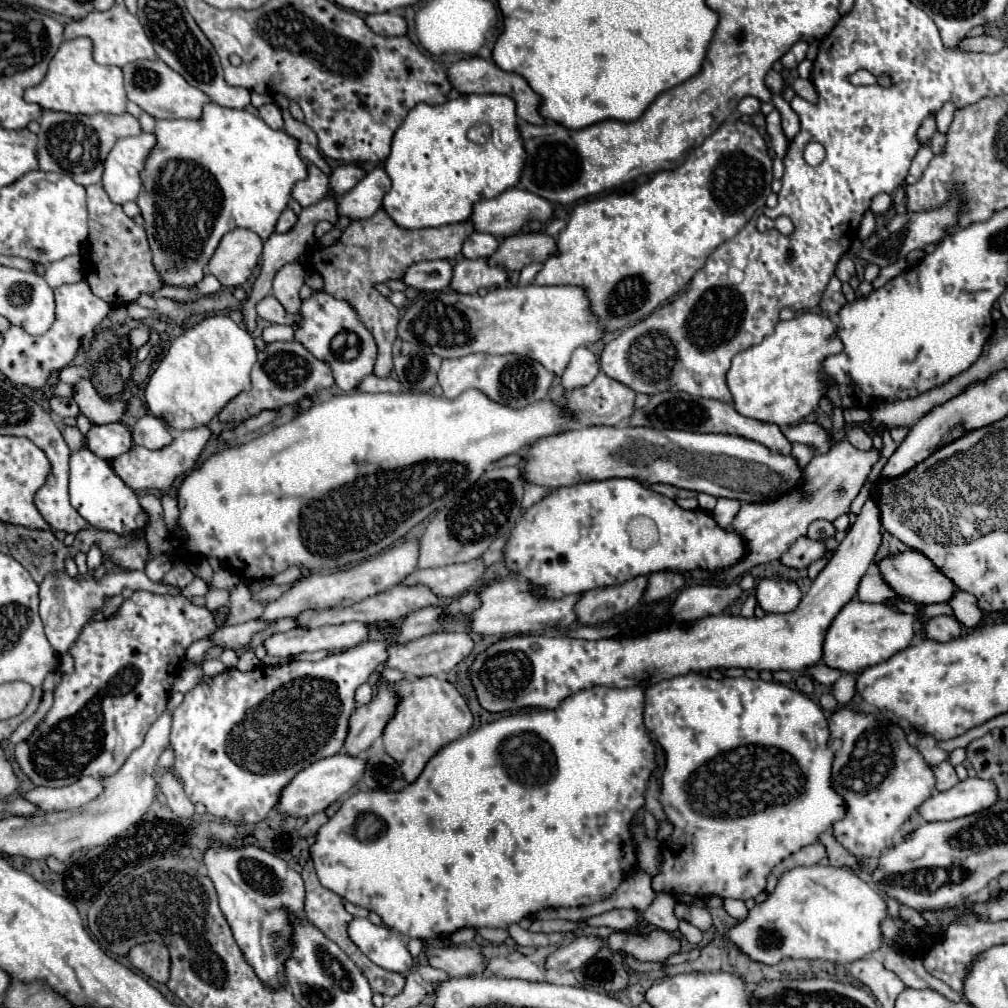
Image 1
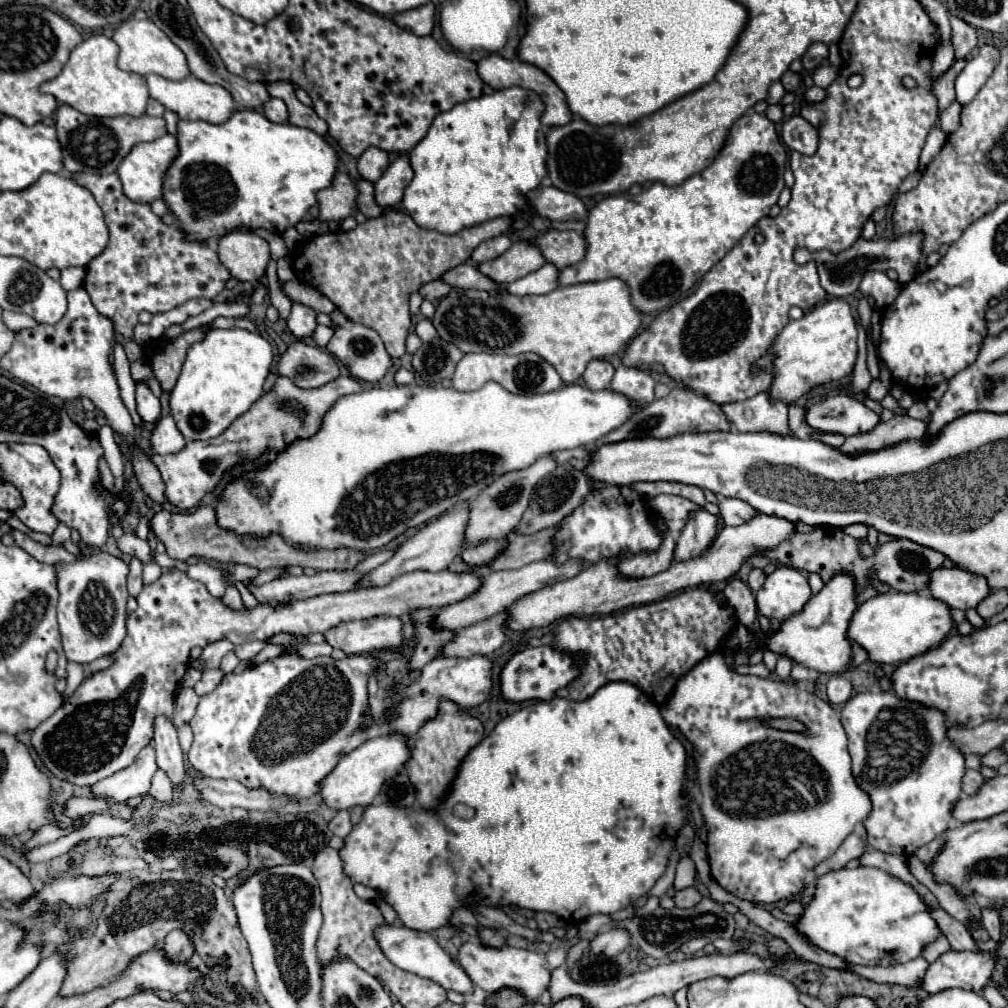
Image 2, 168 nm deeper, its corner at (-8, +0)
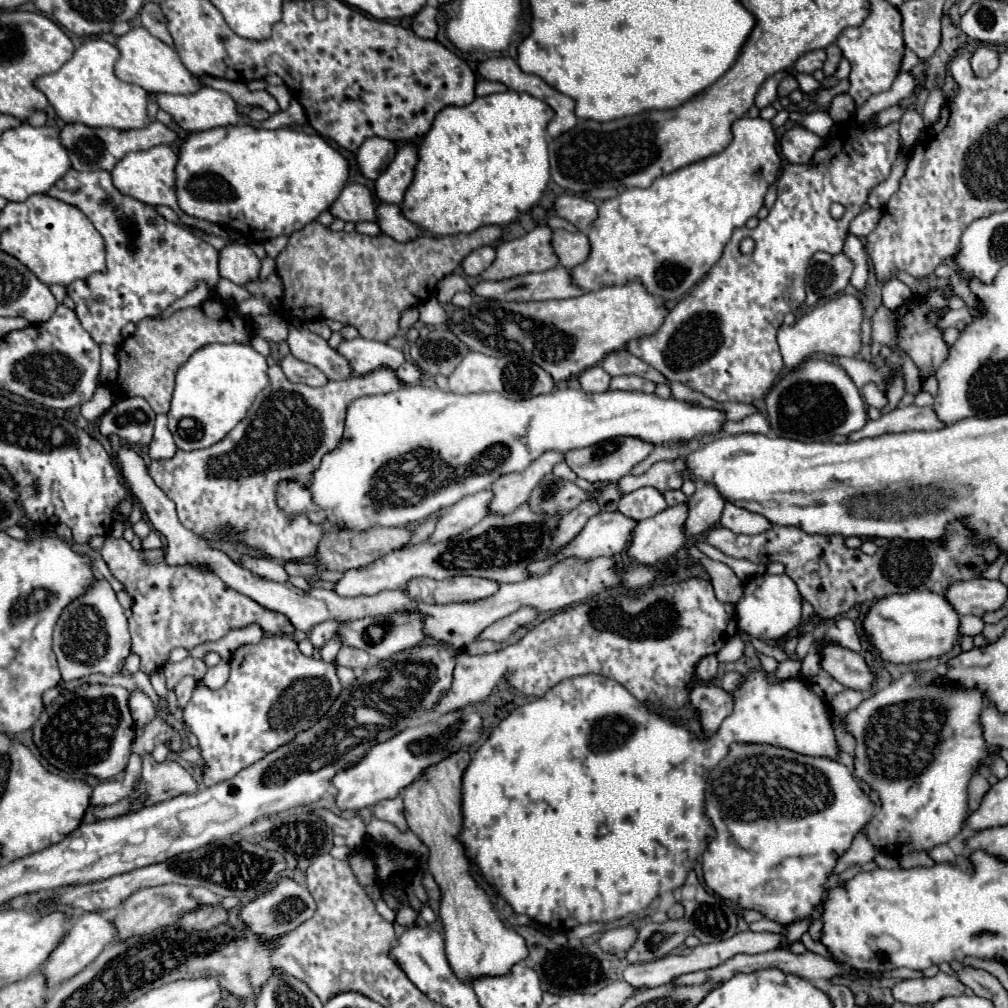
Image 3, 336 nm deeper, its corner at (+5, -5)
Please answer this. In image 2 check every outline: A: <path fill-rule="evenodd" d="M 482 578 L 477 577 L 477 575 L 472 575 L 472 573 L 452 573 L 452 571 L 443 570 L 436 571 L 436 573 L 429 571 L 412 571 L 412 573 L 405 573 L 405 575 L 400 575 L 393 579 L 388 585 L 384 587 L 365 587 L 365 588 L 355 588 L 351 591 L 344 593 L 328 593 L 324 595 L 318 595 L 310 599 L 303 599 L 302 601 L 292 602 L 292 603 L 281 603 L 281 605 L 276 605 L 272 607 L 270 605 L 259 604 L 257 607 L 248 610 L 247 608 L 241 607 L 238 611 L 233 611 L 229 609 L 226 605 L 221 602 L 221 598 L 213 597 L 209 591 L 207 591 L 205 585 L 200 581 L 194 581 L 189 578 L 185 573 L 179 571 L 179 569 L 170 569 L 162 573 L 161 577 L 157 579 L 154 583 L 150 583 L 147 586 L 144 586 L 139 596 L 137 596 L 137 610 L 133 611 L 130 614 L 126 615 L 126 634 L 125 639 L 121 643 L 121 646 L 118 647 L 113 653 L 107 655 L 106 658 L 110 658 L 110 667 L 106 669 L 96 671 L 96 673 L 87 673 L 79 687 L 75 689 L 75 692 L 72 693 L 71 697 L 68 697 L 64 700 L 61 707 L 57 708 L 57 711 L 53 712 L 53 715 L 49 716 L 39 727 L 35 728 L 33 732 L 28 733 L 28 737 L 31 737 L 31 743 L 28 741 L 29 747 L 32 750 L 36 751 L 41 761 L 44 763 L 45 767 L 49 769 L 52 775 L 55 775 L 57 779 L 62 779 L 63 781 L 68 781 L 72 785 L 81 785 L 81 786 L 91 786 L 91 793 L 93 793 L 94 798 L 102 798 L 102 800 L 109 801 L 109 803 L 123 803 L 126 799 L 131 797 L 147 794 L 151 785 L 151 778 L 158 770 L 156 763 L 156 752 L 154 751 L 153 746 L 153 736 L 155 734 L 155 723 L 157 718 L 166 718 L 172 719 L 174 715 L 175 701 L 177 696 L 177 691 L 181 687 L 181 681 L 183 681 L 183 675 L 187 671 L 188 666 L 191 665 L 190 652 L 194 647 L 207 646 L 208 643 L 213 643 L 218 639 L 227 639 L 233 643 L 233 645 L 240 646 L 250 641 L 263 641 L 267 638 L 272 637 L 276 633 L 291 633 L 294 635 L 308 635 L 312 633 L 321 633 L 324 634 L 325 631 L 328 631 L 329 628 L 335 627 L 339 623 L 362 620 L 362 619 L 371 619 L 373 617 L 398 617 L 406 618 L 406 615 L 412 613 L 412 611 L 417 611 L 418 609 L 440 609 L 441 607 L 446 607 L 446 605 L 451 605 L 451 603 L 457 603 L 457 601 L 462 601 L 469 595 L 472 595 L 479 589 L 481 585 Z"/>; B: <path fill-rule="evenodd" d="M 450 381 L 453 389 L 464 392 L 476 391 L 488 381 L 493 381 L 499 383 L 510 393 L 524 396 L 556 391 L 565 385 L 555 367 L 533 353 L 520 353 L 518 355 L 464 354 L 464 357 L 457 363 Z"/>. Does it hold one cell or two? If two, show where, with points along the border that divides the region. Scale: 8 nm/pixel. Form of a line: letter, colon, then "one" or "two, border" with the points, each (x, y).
A: two, border (152, 744), (149, 743), (145, 746), (134, 760), (121, 770), (104, 776), (90, 785)
B: one

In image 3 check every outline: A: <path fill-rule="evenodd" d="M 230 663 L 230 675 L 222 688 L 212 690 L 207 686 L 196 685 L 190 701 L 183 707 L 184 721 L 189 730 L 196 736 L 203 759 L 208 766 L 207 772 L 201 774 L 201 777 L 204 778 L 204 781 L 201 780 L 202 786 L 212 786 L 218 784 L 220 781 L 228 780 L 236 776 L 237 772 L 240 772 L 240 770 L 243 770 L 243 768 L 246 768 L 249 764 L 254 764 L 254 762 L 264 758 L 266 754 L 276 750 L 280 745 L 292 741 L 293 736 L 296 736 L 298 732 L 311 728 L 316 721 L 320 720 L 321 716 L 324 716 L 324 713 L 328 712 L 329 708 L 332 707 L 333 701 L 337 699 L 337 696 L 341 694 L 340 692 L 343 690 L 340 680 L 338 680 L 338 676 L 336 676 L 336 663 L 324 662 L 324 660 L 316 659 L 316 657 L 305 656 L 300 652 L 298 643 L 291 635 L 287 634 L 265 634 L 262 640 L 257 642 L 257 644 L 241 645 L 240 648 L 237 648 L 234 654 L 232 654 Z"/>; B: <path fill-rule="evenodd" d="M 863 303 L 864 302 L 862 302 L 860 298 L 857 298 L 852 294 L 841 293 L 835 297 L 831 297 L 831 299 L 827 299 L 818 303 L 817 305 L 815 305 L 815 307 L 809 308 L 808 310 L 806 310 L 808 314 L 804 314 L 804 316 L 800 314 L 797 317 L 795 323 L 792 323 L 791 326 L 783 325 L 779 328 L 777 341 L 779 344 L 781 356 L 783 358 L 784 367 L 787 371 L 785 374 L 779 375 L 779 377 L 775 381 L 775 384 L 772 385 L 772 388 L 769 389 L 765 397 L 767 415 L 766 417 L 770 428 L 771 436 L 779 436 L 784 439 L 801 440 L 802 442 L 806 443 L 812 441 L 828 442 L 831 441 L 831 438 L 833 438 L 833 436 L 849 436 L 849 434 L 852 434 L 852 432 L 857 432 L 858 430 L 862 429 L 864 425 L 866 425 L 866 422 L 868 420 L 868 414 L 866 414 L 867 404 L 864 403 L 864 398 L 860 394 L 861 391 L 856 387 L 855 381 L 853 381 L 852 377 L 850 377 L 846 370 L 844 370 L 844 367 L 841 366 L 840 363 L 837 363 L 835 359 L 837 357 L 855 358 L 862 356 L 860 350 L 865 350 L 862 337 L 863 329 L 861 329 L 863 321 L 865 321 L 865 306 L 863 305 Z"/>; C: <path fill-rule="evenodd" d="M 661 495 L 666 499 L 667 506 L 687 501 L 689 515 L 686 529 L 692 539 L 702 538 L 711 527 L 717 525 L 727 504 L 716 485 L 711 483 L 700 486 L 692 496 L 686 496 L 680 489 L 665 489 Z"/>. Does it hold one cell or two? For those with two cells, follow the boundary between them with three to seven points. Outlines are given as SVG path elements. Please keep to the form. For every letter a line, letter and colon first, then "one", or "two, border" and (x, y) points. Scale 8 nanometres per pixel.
A: one
B: two, border (834, 359), (821, 353), (812, 354), (795, 367), (786, 369)
C: one

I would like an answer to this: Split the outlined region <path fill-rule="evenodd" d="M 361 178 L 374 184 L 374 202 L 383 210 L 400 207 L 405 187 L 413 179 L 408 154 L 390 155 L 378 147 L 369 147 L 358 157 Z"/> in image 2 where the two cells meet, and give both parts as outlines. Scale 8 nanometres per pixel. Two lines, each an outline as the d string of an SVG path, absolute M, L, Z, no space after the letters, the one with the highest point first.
M369 147L361 157L358 157L357 171L361 178L374 184L381 178L387 166L390 165L392 155L378 147Z
M408 154L391 157L390 165L374 183L374 202L383 210L400 207L405 187L413 179Z

